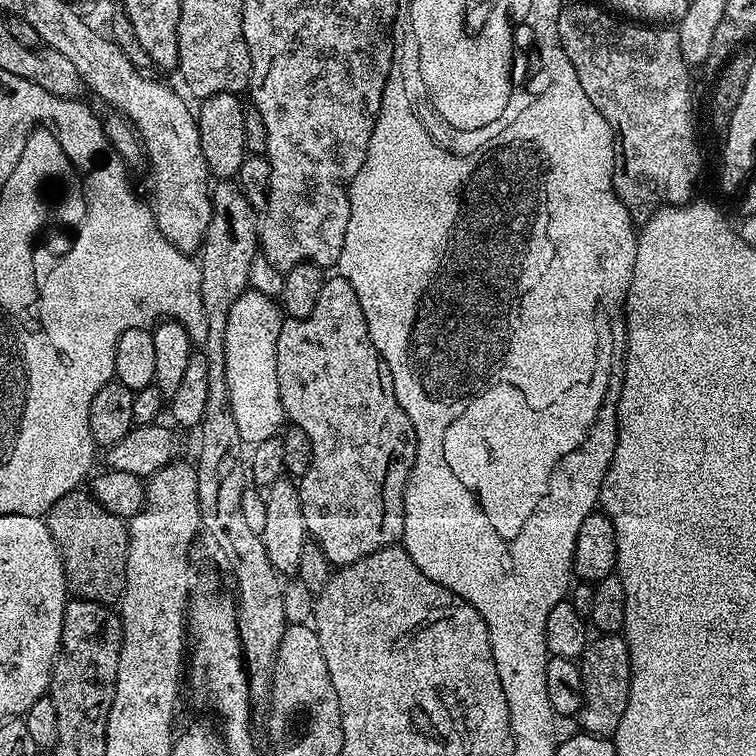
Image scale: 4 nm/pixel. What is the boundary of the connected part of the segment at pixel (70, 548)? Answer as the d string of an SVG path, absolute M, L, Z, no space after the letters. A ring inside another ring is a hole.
M77 490L62 494L62 498L50 506L46 523L60 548L69 593L82 600L115 605L126 586L128 525L125 517L115 516L106 510L92 497L91 491Z

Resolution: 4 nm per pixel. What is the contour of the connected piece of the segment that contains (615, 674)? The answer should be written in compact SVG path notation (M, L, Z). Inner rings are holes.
M600 634L584 645L584 652L578 658L582 686L584 687L584 705L578 713L578 721L585 733L615 737L618 722L626 714L626 702L630 694L630 650L628 643L620 634ZM597 639L597 640L596 640ZM596 640L596 641L595 641Z

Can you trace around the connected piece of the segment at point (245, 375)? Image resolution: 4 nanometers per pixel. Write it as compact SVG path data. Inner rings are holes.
M255 290L243 292L230 307L226 318L226 386L230 390L230 406L234 423L238 426L238 438L242 438L246 446L266 442L266 438L277 435L286 424L278 390L278 330L282 330L284 321L279 303L273 297Z

